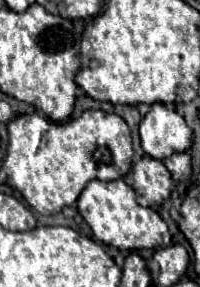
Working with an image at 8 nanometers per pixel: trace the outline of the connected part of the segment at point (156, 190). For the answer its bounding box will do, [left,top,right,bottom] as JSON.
[132,156,174,206]

